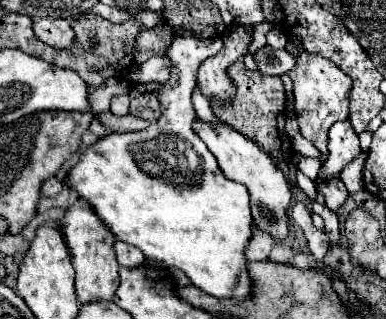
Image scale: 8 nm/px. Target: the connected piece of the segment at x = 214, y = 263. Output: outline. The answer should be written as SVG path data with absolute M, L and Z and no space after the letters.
M219 36L173 38L171 46L165 50L165 56L171 60L171 78L159 92L163 116L157 122L151 122L149 128L141 132L113 132L87 146L81 152L79 162L69 168L63 184L67 188L73 188L79 198L83 198L91 206L91 210L101 218L101 222L113 232L117 240L137 246L147 260L159 260L167 266L179 268L187 274L193 286L215 298L249 298L251 280L243 258L243 250L253 232L249 192L243 184L227 180L221 174L215 156L193 130L197 112L193 108L191 94L197 84L197 72L207 58L221 50L221 46L223 40Z

